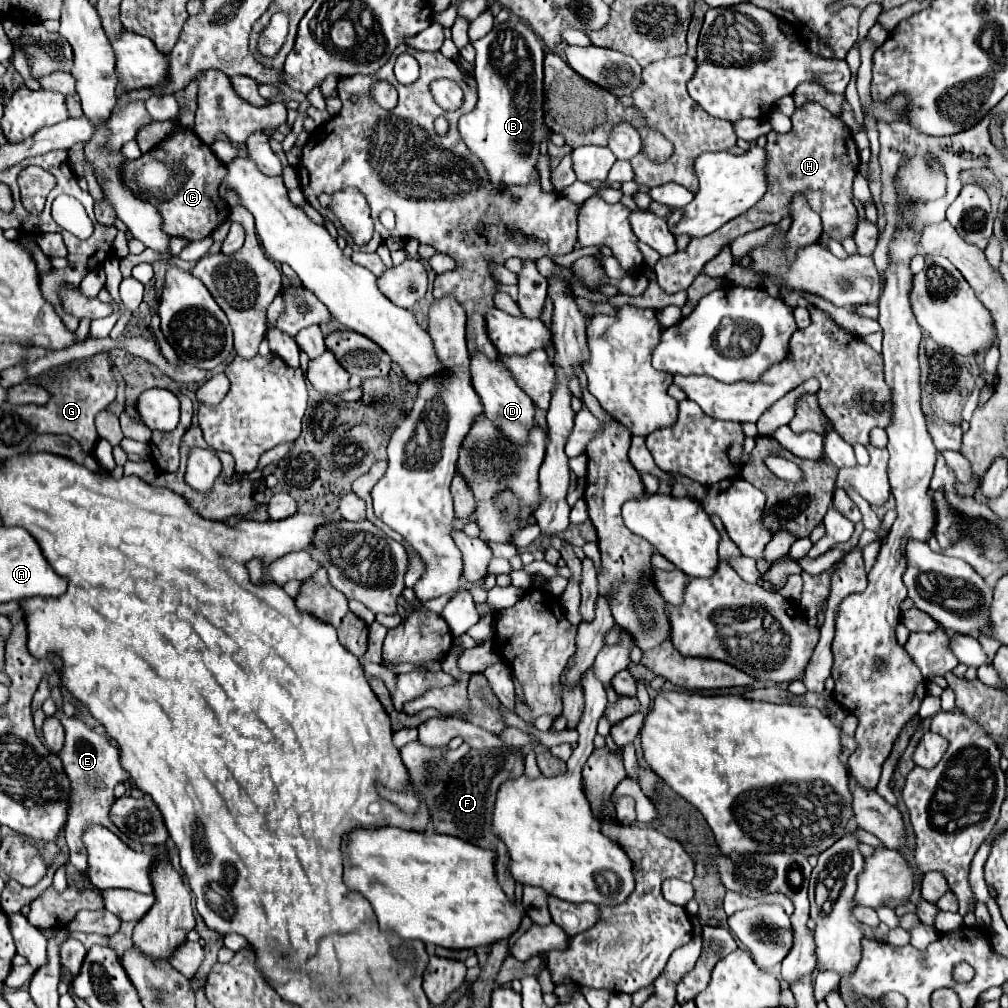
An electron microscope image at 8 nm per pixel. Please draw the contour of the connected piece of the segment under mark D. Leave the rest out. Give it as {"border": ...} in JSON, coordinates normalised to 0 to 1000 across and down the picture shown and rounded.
{"border":[[[479,351],[467,353],[467,379],[479,399],[483,415],[495,425],[495,429],[499,429],[499,433],[503,433],[503,437],[507,437],[513,442],[523,440],[527,425],[531,423],[529,397],[519,387],[513,385],[511,375],[507,375],[507,369],[499,365],[499,359],[497,357],[487,359]]]}

